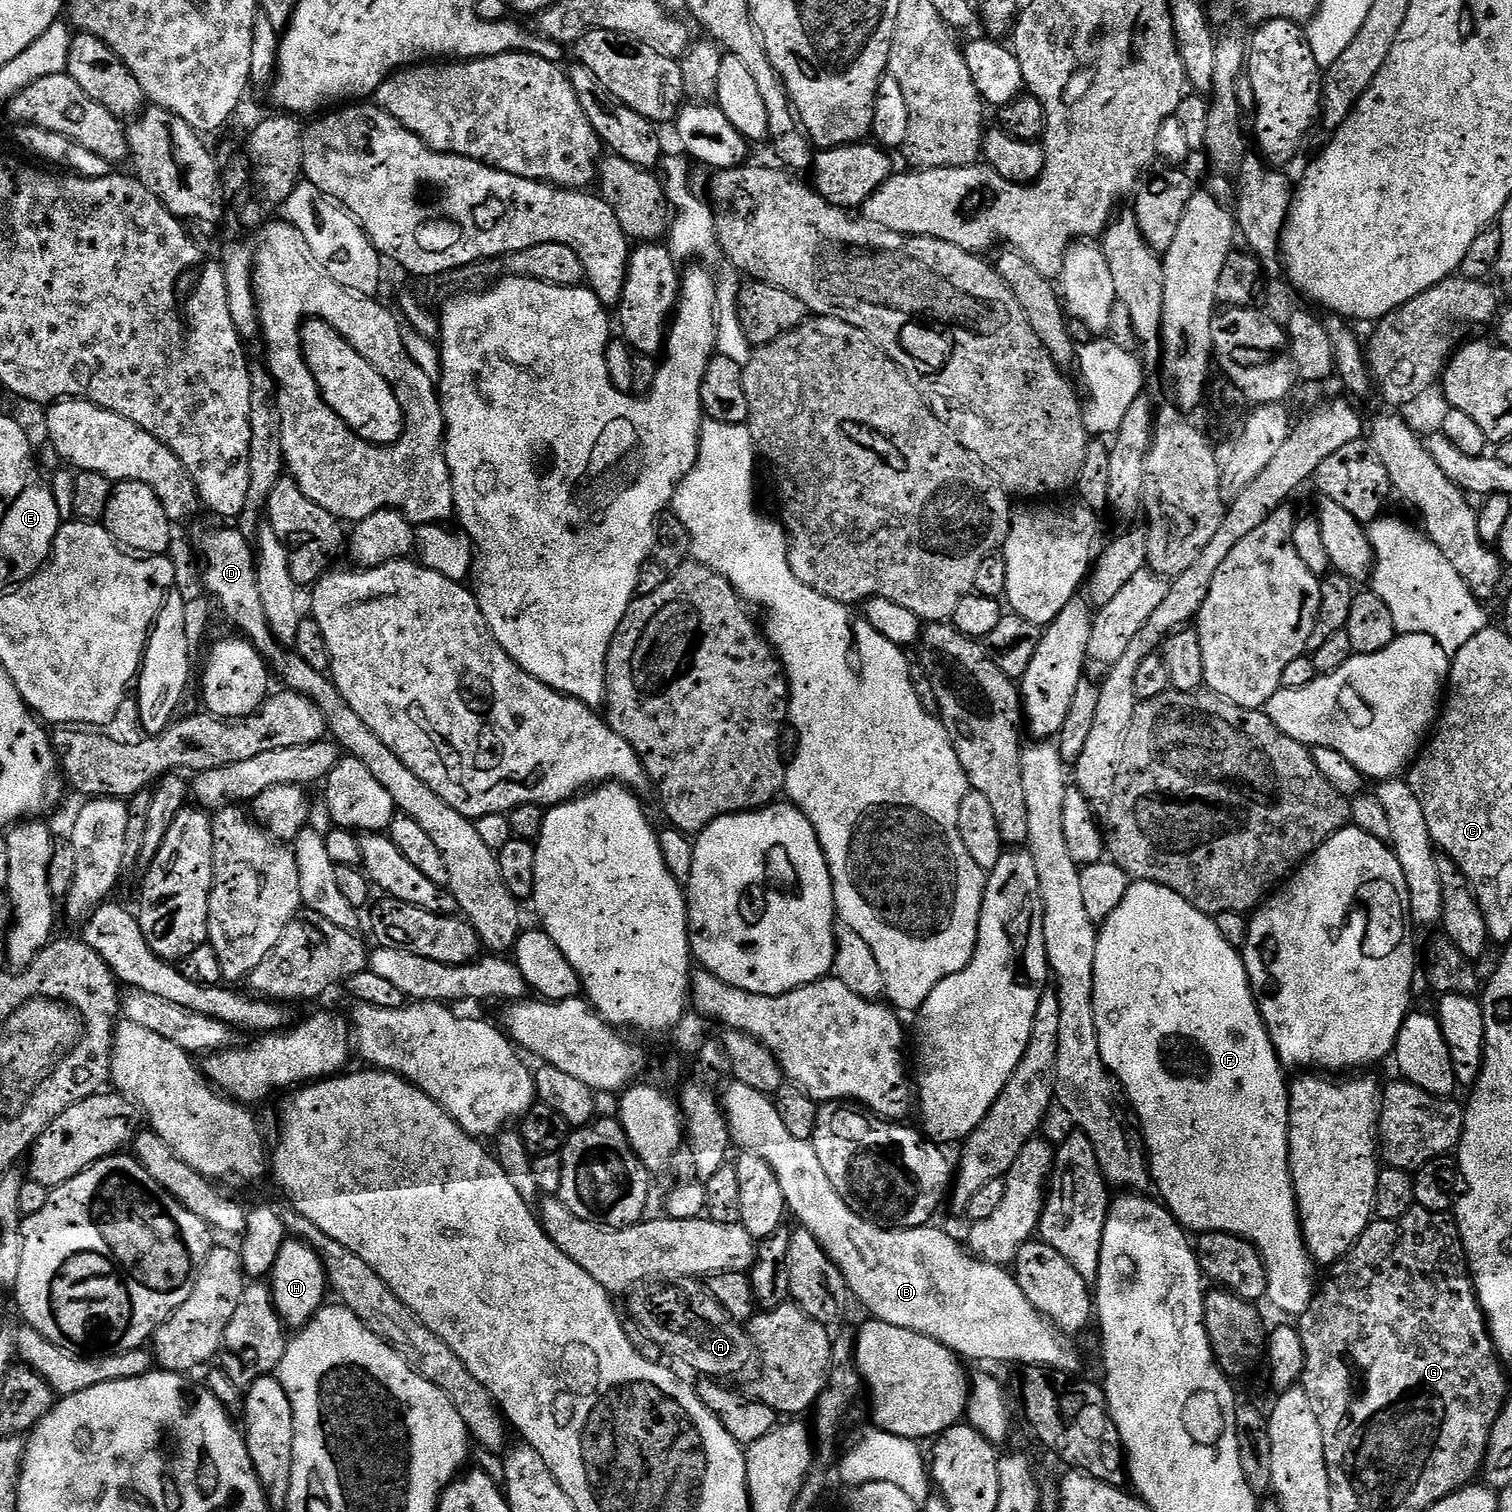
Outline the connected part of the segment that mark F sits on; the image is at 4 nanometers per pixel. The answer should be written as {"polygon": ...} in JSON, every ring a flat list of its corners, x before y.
{"polygon":[[1138,880,1129,883,1128,889,1126,890,1126,898,1122,898,1122,902,1118,902,1118,910,1114,910,1114,914,1110,914,1110,918,1106,918,1104,923,1099,925,1098,928,1096,949,1094,950,1094,1026,1098,1034,1098,1046,1104,1059,1104,1066,1115,1079,1116,1076,1120,1079,1120,1084,1124,1087,1124,1092,1128,1095,1128,1100,1132,1103,1132,1108,1136,1111,1137,1118,1140,1119,1140,1128,1144,1131,1142,1143,1146,1149,1148,1167,1152,1173,1152,1184,1154,1188,1160,1191,1161,1197,1159,1196,1159,1199,1162,1201,1164,1207,1172,1213,1173,1218,1180,1223,1181,1228,1187,1230,1189,1233,1229,1232,1235,1236,1241,1236,1243,1240,1249,1240,1250,1243,1254,1244,1260,1252,1260,1257,1264,1259,1264,1265,1266,1265,1268,1270,1267,1299,1269,1301,1272,1300,1273,1306,1278,1311,1289,1312,1292,1318,1300,1317,1310,1306,1313,1296,1318,1291,1318,1279,1316,1280,1315,1270,1317,1271,1317,1269,1314,1267,1314,1261,1310,1253,1308,1253,1308,1248,1304,1244,1304,1232,1300,1228,1300,1214,1296,1210,1296,1192,1292,1189,1292,1172,1288,1169,1288,1093,1290,1091,1290,1084,1287,1079,1284,1081,1284,1075,1286,1075,1285,1069,1276,1056,1276,1048,1268,1036,1268,1028,1264,1025,1264,1020,1260,1016,1256,999,1252,997,1252,987,1250,986,1248,975,1244,969,1243,955,1237,949,1233,948,1230,942,1226,942,1226,938,1222,938,1222,930,1218,930,1215,919,1208,916,1205,912,1199,912,1190,902,1186,902,1186,898,1182,898,1182,894,1178,894,1166,886,1155,884,1149,880]]}

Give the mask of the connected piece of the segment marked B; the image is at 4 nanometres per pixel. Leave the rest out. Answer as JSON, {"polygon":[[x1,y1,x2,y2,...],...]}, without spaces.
{"polygon":[[729,1083,729,1088,722,1092,722,1103,724,1106,724,1117,728,1123,728,1132,732,1135,732,1143,740,1152,753,1152,758,1158,762,1158,770,1166,770,1170,774,1170,774,1174,778,1178,778,1186,782,1186,782,1194,788,1203,788,1212,796,1215,796,1224,804,1228,810,1234,814,1234,814,1238,826,1250,826,1254,838,1266,838,1270,844,1276,844,1281,848,1283,848,1291,853,1297,856,1296,864,1303,867,1314,873,1320,881,1320,882,1322,890,1322,890,1326,902,1326,902,1330,914,1330,921,1332,926,1338,934,1338,938,1342,942,1342,942,1346,952,1349,957,1356,968,1360,1005,1360,1006,1363,1020,1364,1019,1366,1031,1366,1033,1364,1043,1364,1045,1368,1059,1368,1065,1374,1072,1374,1077,1371,1076,1368,1076,1348,1072,1345,1073,1337,1065,1333,1063,1328,1056,1327,1052,1321,1047,1320,1041,1312,1037,1310,1030,1302,1030,1298,1026,1298,1026,1294,1022,1294,1022,1290,1018,1286,1015,1275,1007,1267,999,1264,991,1264,985,1260,981,1260,979,1256,972,1255,971,1251,963,1243,960,1244,948,1232,943,1232,937,1226,925,1226,923,1228,885,1228,879,1224,873,1224,870,1220,858,1215,854,1210,850,1210,850,1206,846,1206,846,1202,842,1202,840,1195,834,1190,834,1186,830,1186,830,1178,826,1178,826,1170,822,1170,822,1162,818,1162,818,1154,814,1150,814,1146,802,1138,794,1138,794,1134,790,1134,790,1130,786,1130,786,1125,782,1123,782,1114,778,1114,775,1099,769,1093,753,1090,751,1086,745,1084]]}

